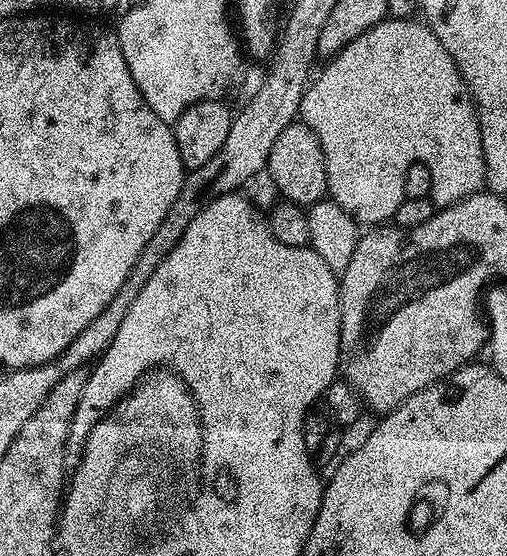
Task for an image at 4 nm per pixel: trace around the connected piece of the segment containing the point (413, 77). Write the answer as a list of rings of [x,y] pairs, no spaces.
[[[387,19],[378,25],[373,25],[364,35],[352,39],[348,47],[344,47],[333,59],[327,60],[322,69],[322,74],[315,76],[309,82],[306,93],[303,95],[300,112],[301,121],[320,139],[320,147],[324,151],[324,167],[326,168],[326,188],[329,200],[339,205],[354,222],[362,227],[378,227],[389,222],[394,213],[400,207],[400,203],[406,200],[404,191],[404,175],[410,165],[426,165],[432,175],[432,187],[430,188],[432,200],[435,206],[445,207],[460,203],[464,198],[473,193],[483,192],[486,184],[486,160],[482,150],[482,136],[478,126],[478,110],[474,108],[474,99],[470,90],[466,88],[466,80],[460,75],[452,55],[444,51],[444,43],[436,39],[429,25],[418,19]]]

